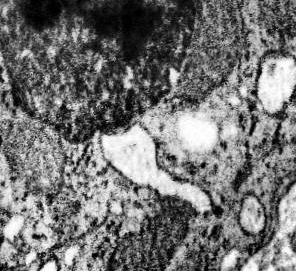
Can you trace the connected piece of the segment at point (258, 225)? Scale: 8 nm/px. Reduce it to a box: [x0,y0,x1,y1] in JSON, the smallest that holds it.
[240,195,266,235]

